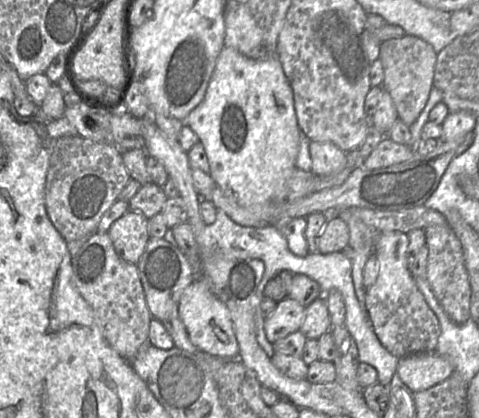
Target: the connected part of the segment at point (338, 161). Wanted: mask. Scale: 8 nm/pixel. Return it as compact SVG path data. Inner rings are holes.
M311 141L311 172L316 176L328 176L341 171L346 164L346 153L331 142Z

